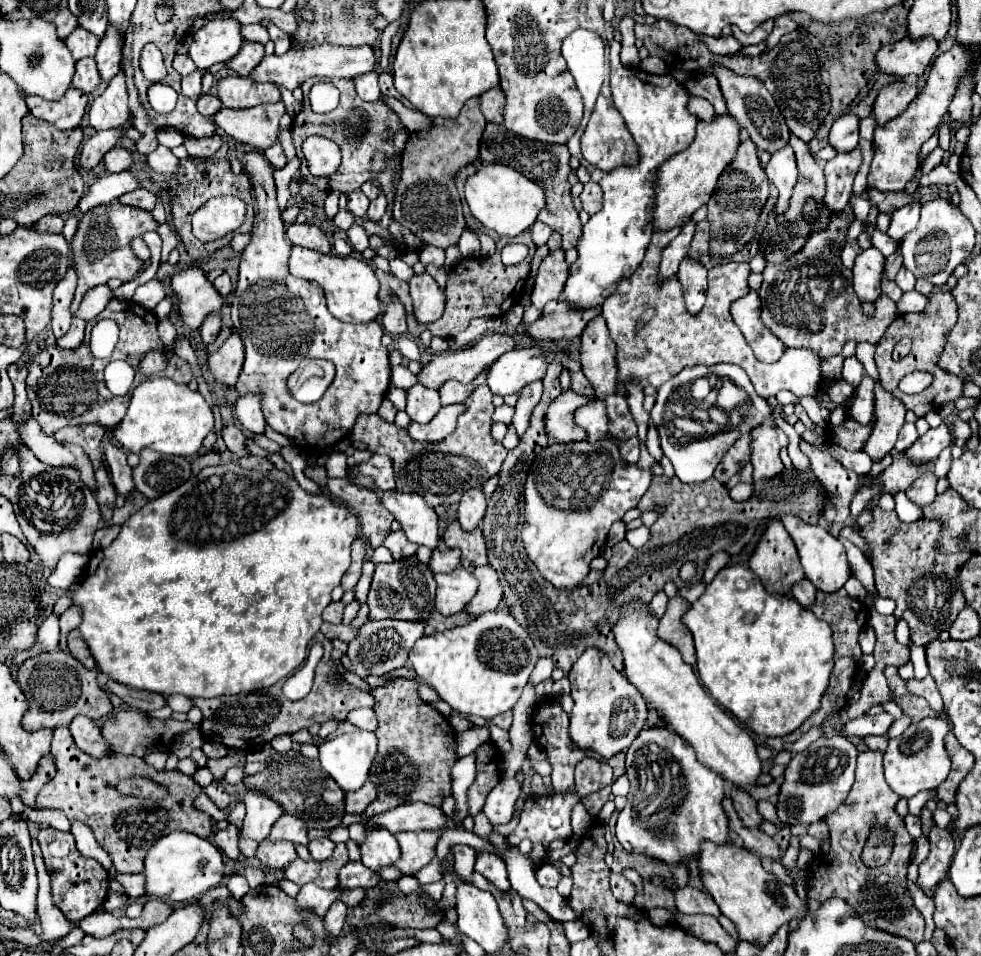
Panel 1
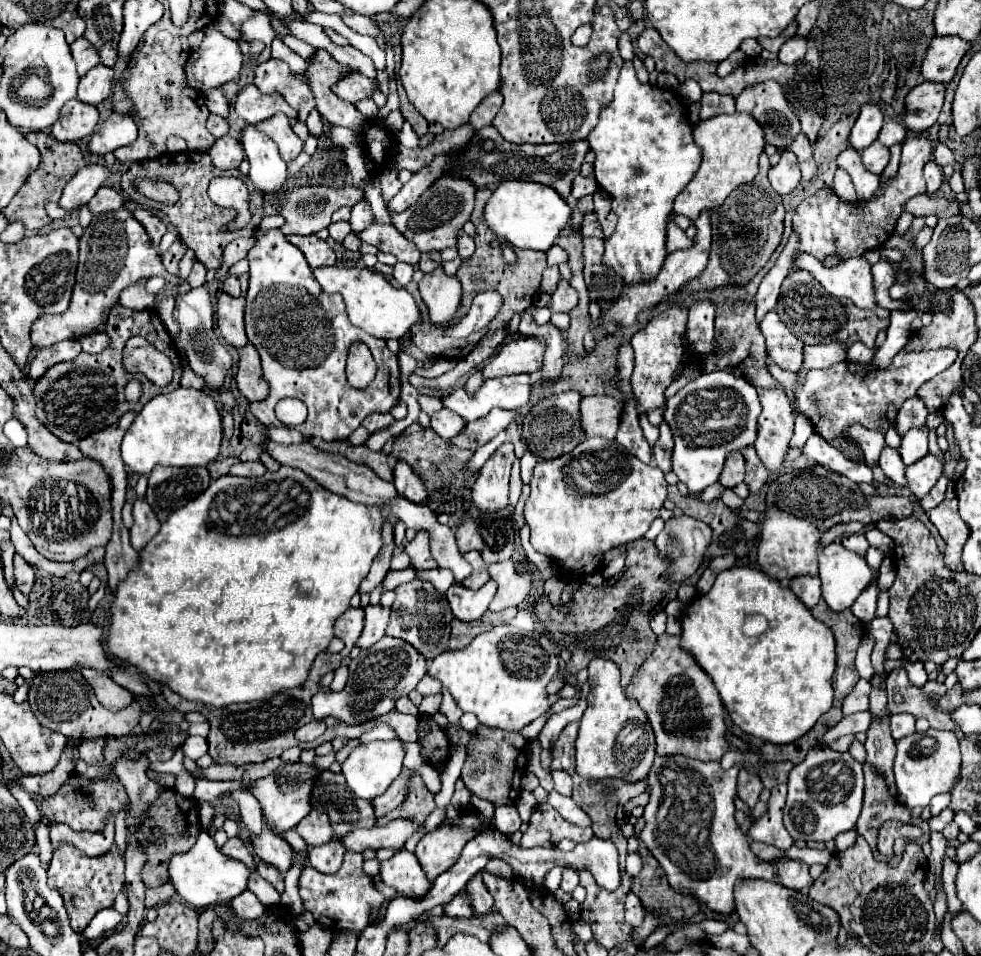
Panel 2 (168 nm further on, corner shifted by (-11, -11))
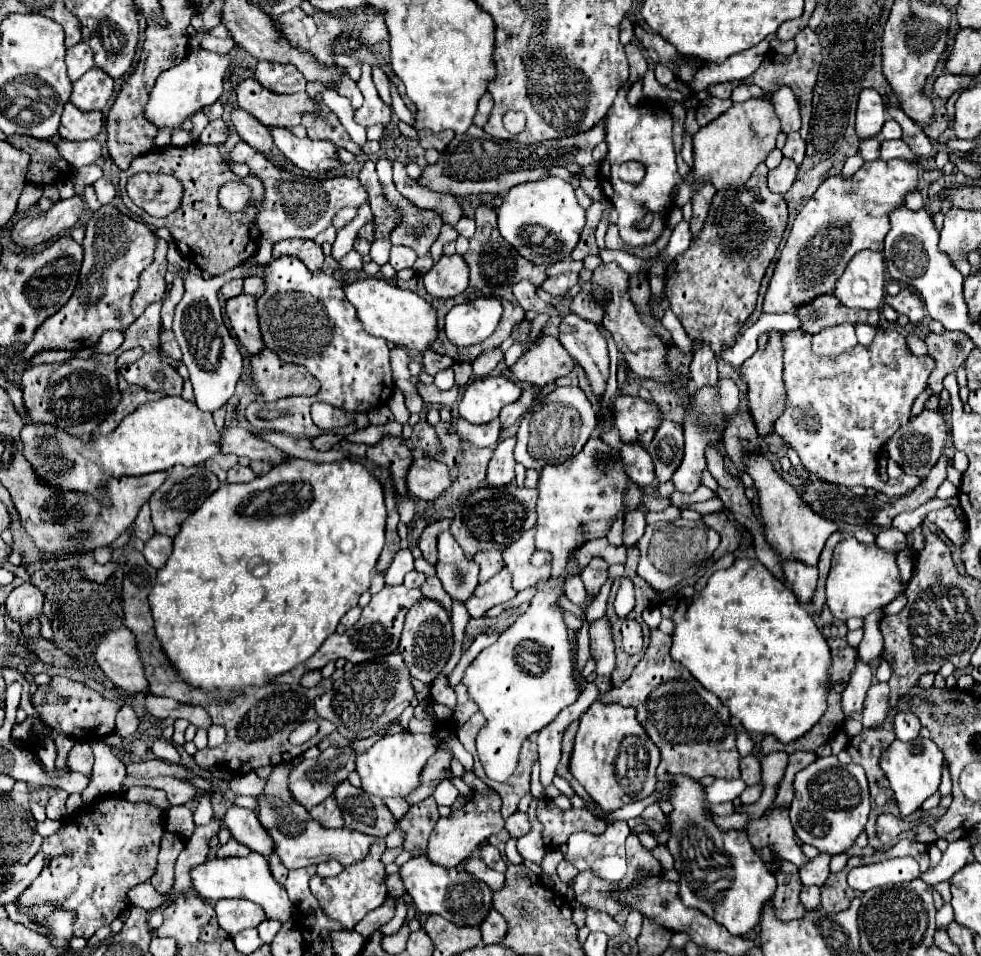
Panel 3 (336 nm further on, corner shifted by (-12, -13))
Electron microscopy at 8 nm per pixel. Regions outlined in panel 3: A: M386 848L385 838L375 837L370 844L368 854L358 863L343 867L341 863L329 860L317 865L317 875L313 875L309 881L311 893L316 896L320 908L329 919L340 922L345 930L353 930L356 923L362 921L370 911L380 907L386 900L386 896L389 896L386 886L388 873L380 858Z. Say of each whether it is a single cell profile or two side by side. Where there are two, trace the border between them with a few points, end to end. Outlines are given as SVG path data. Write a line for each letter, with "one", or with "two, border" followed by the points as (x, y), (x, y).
A: two, border (345, 868), (336, 876), (324, 877), (317, 875)

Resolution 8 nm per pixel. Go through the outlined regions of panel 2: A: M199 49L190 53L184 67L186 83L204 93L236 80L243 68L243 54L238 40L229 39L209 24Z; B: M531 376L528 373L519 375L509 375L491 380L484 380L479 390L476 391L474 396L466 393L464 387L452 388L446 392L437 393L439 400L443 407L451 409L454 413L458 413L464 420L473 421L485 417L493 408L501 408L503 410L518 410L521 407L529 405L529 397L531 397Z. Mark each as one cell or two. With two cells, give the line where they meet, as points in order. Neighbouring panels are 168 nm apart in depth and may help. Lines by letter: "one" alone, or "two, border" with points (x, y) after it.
A: one
B: one

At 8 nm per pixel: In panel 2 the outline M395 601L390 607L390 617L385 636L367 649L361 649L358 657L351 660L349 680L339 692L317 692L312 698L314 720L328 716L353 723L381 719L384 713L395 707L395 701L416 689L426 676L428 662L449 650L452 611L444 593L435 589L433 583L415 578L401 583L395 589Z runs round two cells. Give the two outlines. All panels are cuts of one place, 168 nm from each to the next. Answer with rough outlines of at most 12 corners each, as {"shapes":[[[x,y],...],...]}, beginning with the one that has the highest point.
{"shapes":[[[417,576],[396,586],[385,636],[427,662],[449,650],[444,593]],[[384,636],[351,660],[339,692],[317,692],[314,720],[381,719],[428,662]]]}

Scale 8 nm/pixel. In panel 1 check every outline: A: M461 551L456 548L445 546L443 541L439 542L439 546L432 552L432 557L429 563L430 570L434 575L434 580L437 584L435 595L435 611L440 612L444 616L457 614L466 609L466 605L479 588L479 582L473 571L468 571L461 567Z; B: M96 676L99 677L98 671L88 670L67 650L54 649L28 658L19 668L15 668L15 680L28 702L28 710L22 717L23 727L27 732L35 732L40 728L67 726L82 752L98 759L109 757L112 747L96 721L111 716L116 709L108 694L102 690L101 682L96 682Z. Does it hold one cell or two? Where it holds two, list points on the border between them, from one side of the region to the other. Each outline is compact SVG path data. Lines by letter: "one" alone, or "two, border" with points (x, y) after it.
A: two, border (460, 567), (458, 566), (450, 572), (433, 573)
B: two, border (95, 722), (83, 714), (78, 714), (70, 722), (69, 726)

